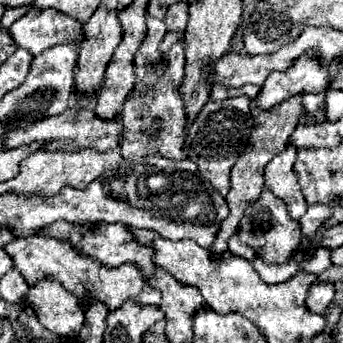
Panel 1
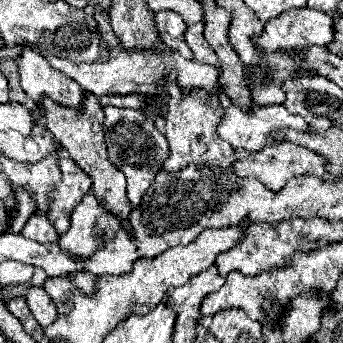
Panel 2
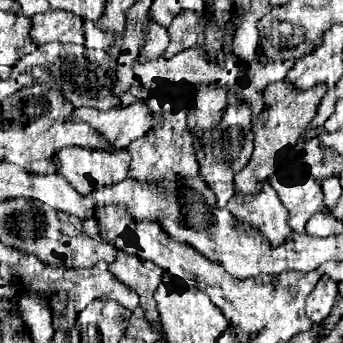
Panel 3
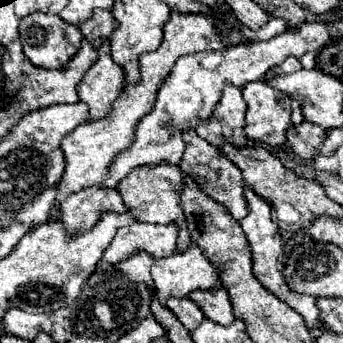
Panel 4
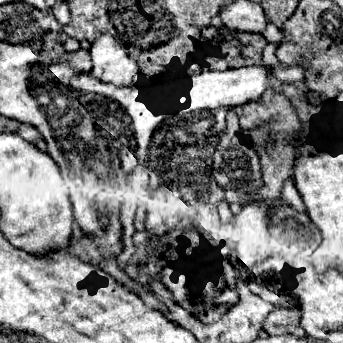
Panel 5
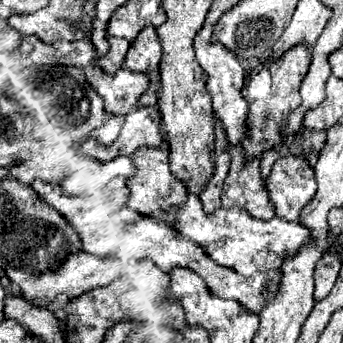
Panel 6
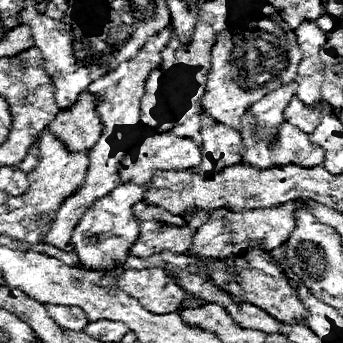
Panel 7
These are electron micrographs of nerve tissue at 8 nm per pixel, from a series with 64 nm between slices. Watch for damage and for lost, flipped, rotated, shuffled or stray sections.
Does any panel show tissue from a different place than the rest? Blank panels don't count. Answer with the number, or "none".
5

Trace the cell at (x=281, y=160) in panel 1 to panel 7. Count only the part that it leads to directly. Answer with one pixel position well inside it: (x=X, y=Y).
(x=154, y=288)

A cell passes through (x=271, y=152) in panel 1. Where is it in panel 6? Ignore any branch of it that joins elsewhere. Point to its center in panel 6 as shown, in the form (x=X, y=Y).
(x=265, y=117)

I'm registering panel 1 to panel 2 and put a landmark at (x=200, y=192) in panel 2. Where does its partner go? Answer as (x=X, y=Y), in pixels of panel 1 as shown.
(x=156, y=187)

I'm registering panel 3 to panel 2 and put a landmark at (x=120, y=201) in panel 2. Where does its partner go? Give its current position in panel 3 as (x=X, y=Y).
(x=240, y=199)

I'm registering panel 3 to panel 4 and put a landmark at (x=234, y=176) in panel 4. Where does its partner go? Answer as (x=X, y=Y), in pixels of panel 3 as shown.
(x=246, y=148)

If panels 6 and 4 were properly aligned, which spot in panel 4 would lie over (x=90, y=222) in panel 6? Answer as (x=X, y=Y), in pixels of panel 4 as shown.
(x=74, y=166)

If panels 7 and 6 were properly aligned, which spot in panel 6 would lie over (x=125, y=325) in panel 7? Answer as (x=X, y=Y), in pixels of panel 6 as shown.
(x=331, y=213)

